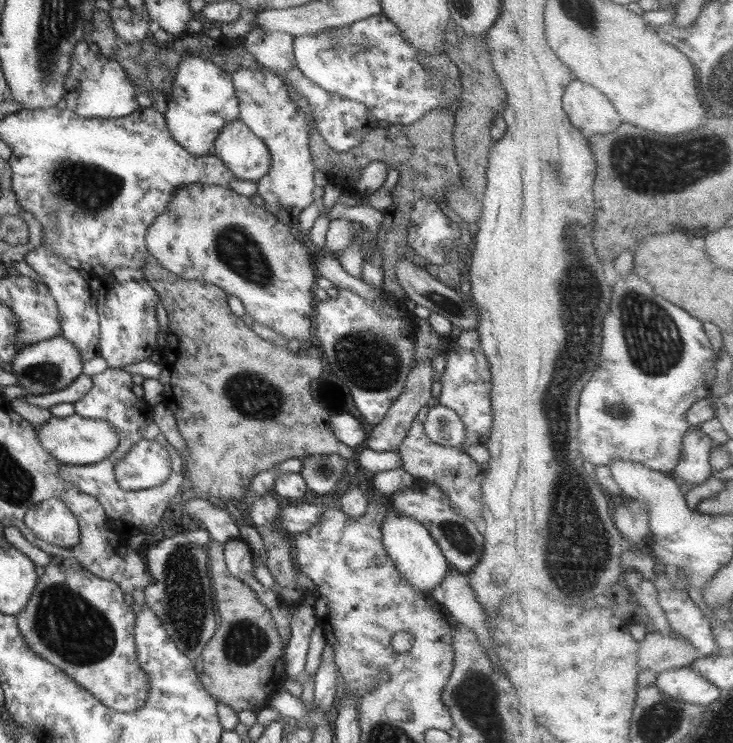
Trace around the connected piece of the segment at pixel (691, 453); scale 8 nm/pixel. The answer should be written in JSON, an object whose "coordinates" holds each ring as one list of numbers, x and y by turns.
{"coordinates":[[700,425,694,426,684,442,683,460,673,475,684,478,690,484,704,484,712,474,712,438,702,430]]}

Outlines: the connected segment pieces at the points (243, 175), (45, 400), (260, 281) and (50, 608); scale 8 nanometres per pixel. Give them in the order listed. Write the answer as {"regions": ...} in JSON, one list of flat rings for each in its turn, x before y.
{"regions":[[[240,119,229,122,217,136,214,154,236,179,257,183,268,175,271,155,264,143]],[[80,374,74,382,70,383,70,386,49,393,29,396,20,396,28,400,28,403,38,405,44,408,50,408,54,404,70,403,74,404,78,402,88,391,92,388,92,378,87,374]],[[196,184,185,186,185,189,179,189,176,192,168,204,168,211,158,216,146,233,145,244,149,254,156,259,156,262,183,280,200,280,206,284,214,284,216,287,222,288,226,292,226,295,238,297,246,312,248,312,254,321,272,328,277,334,284,336,288,340,296,338,303,348,315,343,315,337,313,336,313,315,315,312,313,291,316,287,316,274,314,274,315,268,312,260,313,251,309,244,296,239,296,236,292,233,292,226,286,226,286,221,283,217,269,214,264,207,255,206,248,196,243,196,233,192,233,190,213,185]],[[51,556,44,570,26,607,16,615,17,628,27,646,37,656,72,677,107,708,128,713,141,708,148,699,150,680,137,662,134,635,136,613,126,604,121,586,97,577,74,558]]]}

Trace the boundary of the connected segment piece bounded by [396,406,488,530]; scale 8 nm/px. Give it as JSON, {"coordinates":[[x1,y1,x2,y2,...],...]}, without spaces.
{"coordinates":[[424,406,418,411,407,436,396,450,400,453,401,467,414,478,424,479,440,487,440,491,444,491,444,495,450,499,452,509,470,521,474,521,474,524,478,525,481,530,484,512,482,479,484,479,484,471,488,464,476,464,472,456,460,447,442,446,432,442,426,436,423,425,428,410,429,407]]}

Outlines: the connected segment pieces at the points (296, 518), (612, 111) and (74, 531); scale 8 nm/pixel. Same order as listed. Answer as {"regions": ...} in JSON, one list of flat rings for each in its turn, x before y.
{"regions":[[[302,503,297,506,280,508,278,526,286,530,291,536,308,530,313,524,324,517,324,504]],[[574,80,566,92,566,106,574,124,588,134,608,134,624,122,614,101,593,84]],[[58,497,40,501,27,511,23,521,38,538,50,544,68,548,80,542,78,519]]]}

